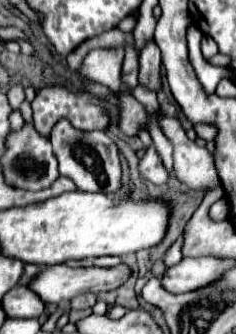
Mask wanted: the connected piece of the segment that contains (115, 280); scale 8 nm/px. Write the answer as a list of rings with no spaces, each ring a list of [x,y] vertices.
[[[120,263],[116,267],[86,267],[86,269],[72,269],[66,265],[50,265],[40,271],[40,275],[30,283],[30,289],[40,295],[44,303],[62,303],[70,301],[82,293],[104,293],[104,291],[114,291],[120,285],[124,285],[132,277],[132,269],[126,263]]]

